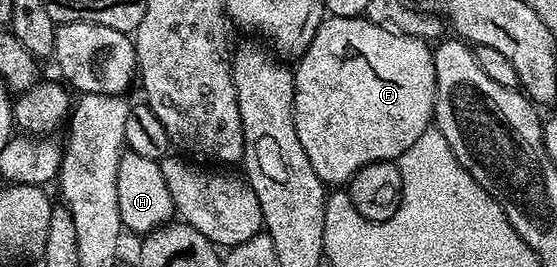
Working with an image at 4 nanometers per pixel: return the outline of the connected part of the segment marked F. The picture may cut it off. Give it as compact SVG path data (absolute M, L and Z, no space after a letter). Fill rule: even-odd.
M330 16L320 24L316 36L312 36L312 44L308 44L302 57L297 59L293 72L296 136L300 136L300 148L304 148L304 152L308 156L308 164L312 164L312 172L316 172L316 176L327 187L333 188L333 186L340 185L341 182L342 185L349 183L354 174L360 172L360 168L370 166L374 162L394 162L404 152L408 152L408 148L412 148L412 144L416 144L416 140L420 140L420 136L425 130L431 129L434 116L434 97L436 96L436 68L434 67L434 52L427 39L399 34L397 30L385 30L369 22L365 16L361 18Z

